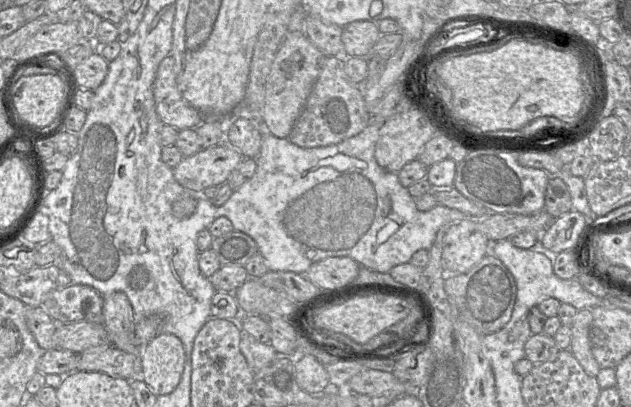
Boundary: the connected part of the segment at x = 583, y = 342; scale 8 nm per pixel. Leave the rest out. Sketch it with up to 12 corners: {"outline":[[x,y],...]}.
{"outline":[[592,309],[578,310],[570,351],[589,376],[600,367],[590,342]]}

